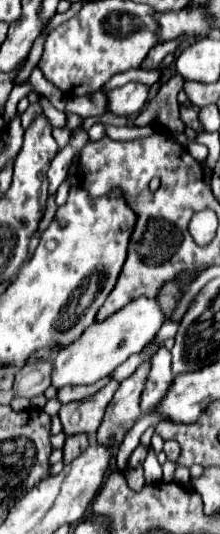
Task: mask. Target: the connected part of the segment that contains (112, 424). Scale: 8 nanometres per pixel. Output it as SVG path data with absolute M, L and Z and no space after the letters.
M143 363L129 379L121 381L115 397L111 399L105 411L103 423L93 435L93 441L111 441L111 437L115 437L119 445L123 443L125 435L133 429L135 421L143 415L139 407L139 395L143 391L147 373L149 373L149 363Z

